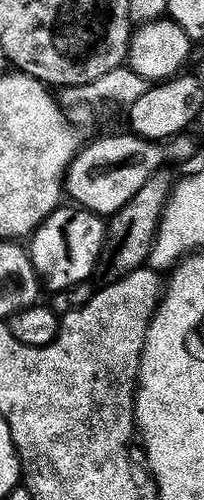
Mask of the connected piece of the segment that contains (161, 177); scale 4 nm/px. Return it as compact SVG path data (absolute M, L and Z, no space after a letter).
M162 169L154 176L150 176L150 180L146 180L146 184L138 188L135 196L122 208L118 208L116 214L107 219L104 227L104 243L95 269L98 278L100 274L101 283L107 284L118 280L147 263L150 248L156 242L156 229L160 223L168 193L172 191L174 178L168 173L167 169Z

